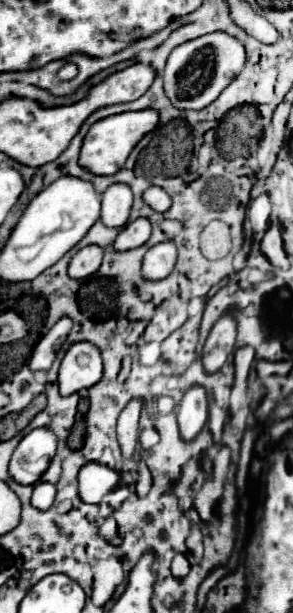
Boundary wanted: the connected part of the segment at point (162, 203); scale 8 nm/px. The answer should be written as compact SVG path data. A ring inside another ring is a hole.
M150 186L146 192L144 192L144 202L152 208L152 210L156 210L156 212L166 212L168 208L170 208L170 196L162 190L162 188L158 188L158 186Z

